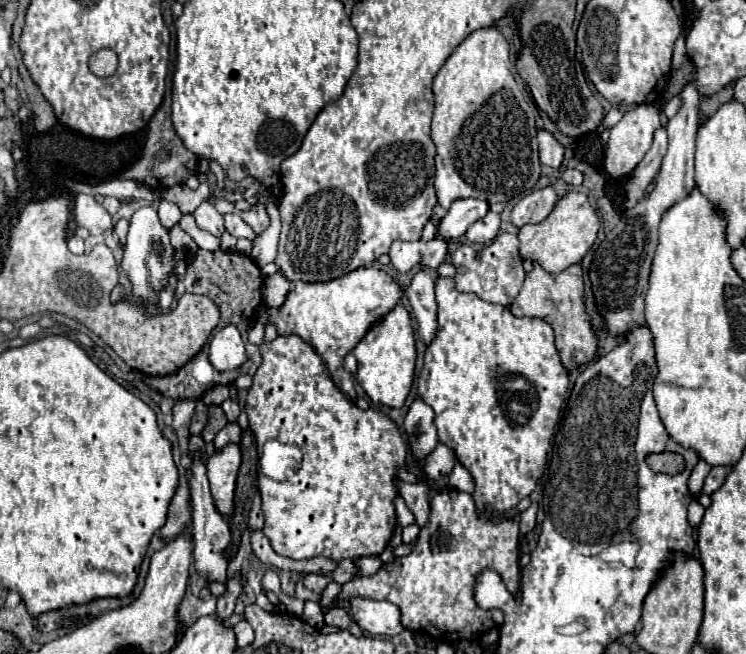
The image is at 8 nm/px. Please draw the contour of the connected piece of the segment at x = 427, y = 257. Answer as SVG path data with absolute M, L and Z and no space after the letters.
M437 238L429 242L395 242L388 252L391 263L401 273L410 271L417 264L441 266L447 254L447 242Z

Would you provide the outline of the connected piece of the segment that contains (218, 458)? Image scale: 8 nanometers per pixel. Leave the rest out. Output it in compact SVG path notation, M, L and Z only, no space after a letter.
M229 444L223 450L215 452L211 458L207 458L207 478L211 486L211 496L221 516L233 514L233 494L239 464L241 464L241 452L239 446L235 444Z

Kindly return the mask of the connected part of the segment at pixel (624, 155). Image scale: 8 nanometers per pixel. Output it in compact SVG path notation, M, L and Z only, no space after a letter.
M639 104L631 110L625 112L623 120L611 128L611 136L609 136L609 144L607 144L607 154L605 154L605 170L611 178L623 180L629 178L633 174L633 170L637 168L637 164L643 160L643 156L647 154L651 140L653 140L653 132L661 126L659 122L659 110L655 104Z

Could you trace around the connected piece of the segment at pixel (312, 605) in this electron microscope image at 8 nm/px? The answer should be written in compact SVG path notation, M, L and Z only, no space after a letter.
M307 600L305 602L305 614L303 614L303 620L311 620L311 626L313 628L321 628L323 626L323 612L321 612L321 606L313 600Z

